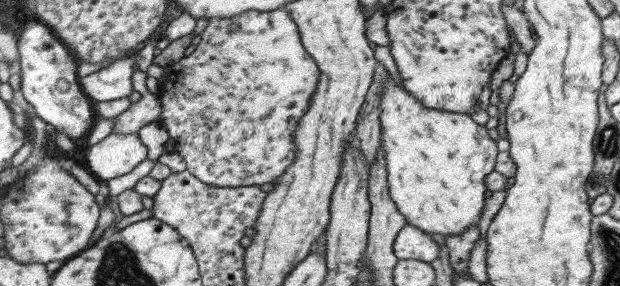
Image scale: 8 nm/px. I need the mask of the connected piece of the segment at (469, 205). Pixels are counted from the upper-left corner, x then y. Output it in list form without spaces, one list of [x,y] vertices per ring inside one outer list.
[[[392,77],[382,84],[380,108],[380,140],[387,169],[389,194],[406,222],[427,234],[461,234],[470,224],[478,226],[488,188],[484,180],[494,171],[499,151],[495,140],[489,137],[485,125],[479,125],[470,114],[425,108],[413,95]]]

